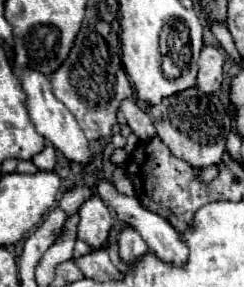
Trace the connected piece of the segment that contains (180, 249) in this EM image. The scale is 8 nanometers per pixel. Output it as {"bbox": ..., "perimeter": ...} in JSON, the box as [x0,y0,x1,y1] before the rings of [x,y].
{"bbox":[95,180,187,264],"perimeter":[[[97,180],[95,188],[97,188],[99,198],[105,200],[105,202],[109,204],[109,208],[115,210],[117,220],[121,220],[121,222],[127,224],[127,226],[133,226],[133,228],[141,234],[141,238],[149,244],[149,250],[151,250],[153,254],[157,254],[161,260],[173,262],[173,264],[183,264],[183,262],[187,260],[187,246],[177,238],[177,232],[175,232],[175,228],[169,224],[169,220],[161,218],[159,214],[153,214],[151,210],[145,210],[145,208],[141,206],[141,202],[137,202],[135,196],[129,198],[129,196],[125,196],[125,194],[119,194],[117,188],[115,188],[109,180]]]}

